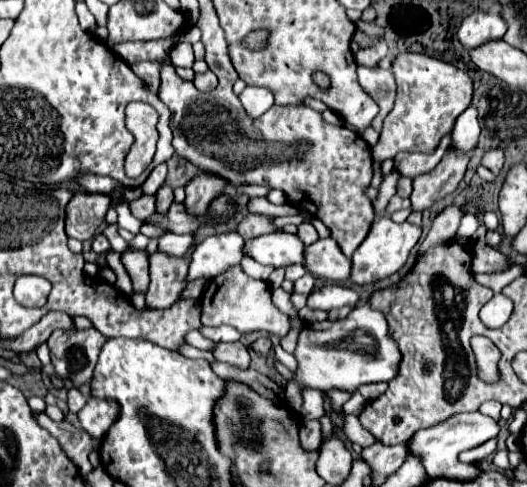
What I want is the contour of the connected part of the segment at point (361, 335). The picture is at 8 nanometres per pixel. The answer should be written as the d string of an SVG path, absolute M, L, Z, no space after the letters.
M368 303L354 307L348 319L344 321L308 323L298 337L294 357L298 361L298 369L294 373L294 379L286 385L284 393L288 409L296 413L300 413L302 391L306 387L318 391L330 391L330 389L356 391L360 385L366 383L380 383L380 381L388 383L396 377L402 359L398 343L390 335L388 319L384 317L384 313L368 307Z

